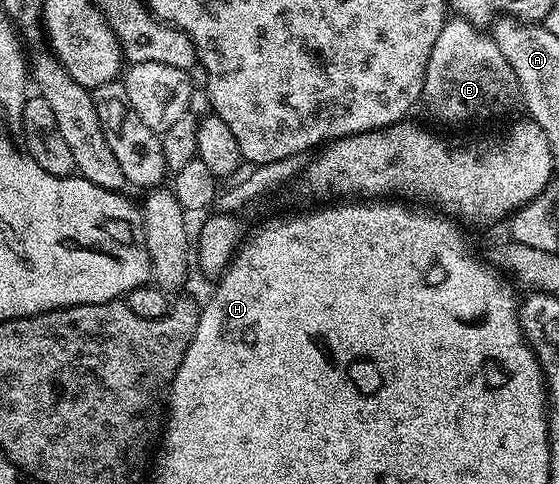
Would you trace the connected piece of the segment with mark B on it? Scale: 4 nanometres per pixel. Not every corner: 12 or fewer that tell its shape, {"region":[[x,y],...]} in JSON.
{"region":[[443,22],[421,98],[459,125],[520,97],[494,37]]}

